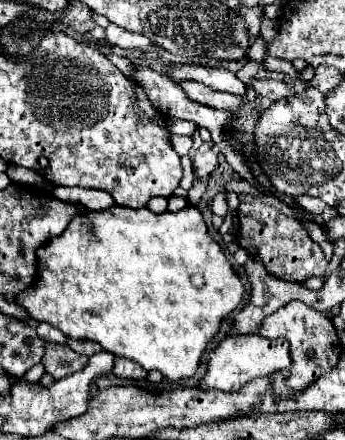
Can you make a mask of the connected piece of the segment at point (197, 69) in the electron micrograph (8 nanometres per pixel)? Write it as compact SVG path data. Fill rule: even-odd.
M179 65L177 69L173 69L173 73L169 75L173 81L183 81L183 79L193 79L199 81L203 85L209 85L217 91L227 91L233 93L237 97L245 95L245 83L237 79L237 75L233 75L227 69L219 69L219 67L201 67L201 65Z

